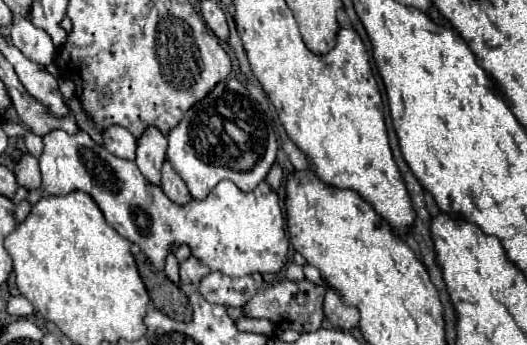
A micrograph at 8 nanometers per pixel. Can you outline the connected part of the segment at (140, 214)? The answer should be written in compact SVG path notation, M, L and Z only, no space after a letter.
M55 130L43 138L43 144L45 144L45 150L43 150L43 156L39 158L43 184L41 188L31 190L27 194L27 202L35 204L41 196L47 196L47 194L63 196L73 190L83 190L91 194L97 206L101 208L101 212L105 214L105 220L109 222L109 226L113 226L129 242L137 244L157 270L163 270L167 254L183 242L191 248L192 255L206 263L211 270L219 270L227 276L245 276L253 272L277 274L287 262L289 242L283 230L283 212L281 212L277 194L265 182L261 182L253 192L245 194L233 182L223 180L209 192L205 200L191 200L187 206L177 206L163 194L159 186L149 184L141 176L133 160L123 160L109 154L103 146L95 144L91 136L83 130L79 134L67 134L63 130Z

